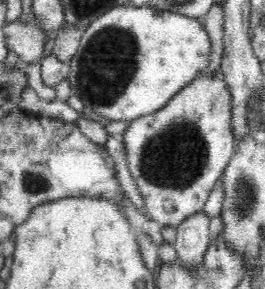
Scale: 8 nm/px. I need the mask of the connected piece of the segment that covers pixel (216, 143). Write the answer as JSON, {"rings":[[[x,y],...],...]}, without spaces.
{"rings":[[[221,69],[213,75],[203,71],[162,108],[129,122],[125,159],[145,199],[147,217],[177,229],[179,223],[204,209],[234,154],[231,104],[231,91]]]}

